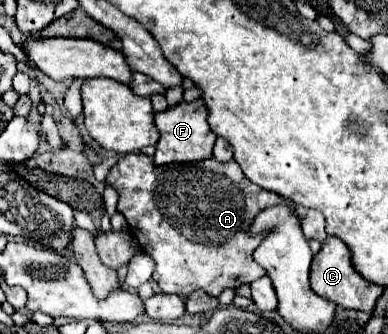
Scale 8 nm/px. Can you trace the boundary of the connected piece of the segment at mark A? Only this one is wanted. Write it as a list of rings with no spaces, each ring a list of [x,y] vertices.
[[[127,153],[109,169],[107,183],[113,185],[119,193],[117,211],[125,215],[129,231],[139,241],[141,249],[149,253],[157,263],[153,281],[161,287],[163,293],[177,293],[181,297],[187,297],[195,289],[219,297],[221,291],[227,287],[237,289],[243,283],[253,283],[255,279],[267,275],[267,271],[253,259],[253,251],[263,237],[249,235],[249,223],[255,221],[257,213],[271,205],[283,203],[295,209],[295,203],[291,199],[285,199],[251,183],[243,175],[239,163],[233,159],[227,163],[219,163],[211,157],[195,163],[171,163],[157,167],[153,159],[143,153]]]

